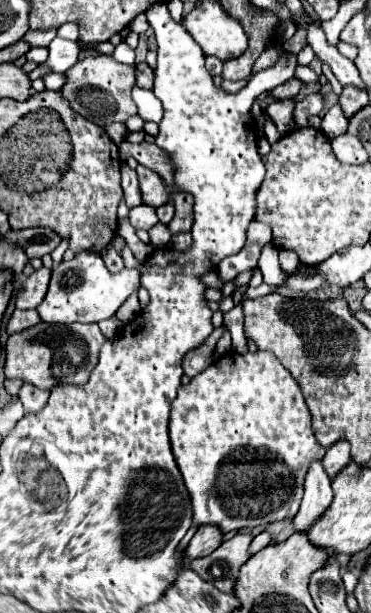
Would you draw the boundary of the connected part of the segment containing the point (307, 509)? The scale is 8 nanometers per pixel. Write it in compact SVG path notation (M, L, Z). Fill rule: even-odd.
M313 460L309 464L303 488L305 488L305 496L303 496L301 508L295 516L295 530L307 532L309 526L319 518L319 514L323 514L327 510L329 502L333 500L331 478L325 474L321 460Z

